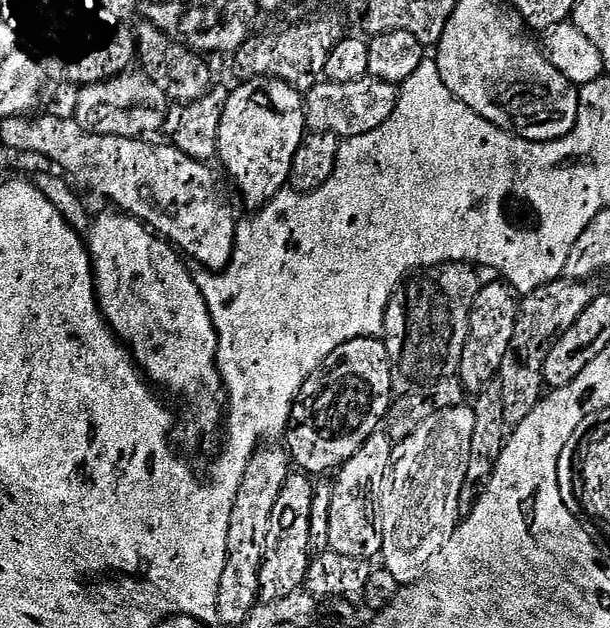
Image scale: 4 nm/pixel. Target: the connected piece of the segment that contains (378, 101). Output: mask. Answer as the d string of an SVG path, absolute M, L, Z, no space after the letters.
M366 79L345 84L321 82L306 93L304 119L312 132L334 134L344 140L383 128L392 119L398 99L397 85Z

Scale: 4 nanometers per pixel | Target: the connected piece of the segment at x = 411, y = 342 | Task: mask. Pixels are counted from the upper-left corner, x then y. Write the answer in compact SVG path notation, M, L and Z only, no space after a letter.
M439 264L437 268L429 268L413 275L400 291L392 296L384 315L382 339L390 354L392 391L397 397L427 392L434 385L453 379L459 373L462 350L466 350L470 334L472 310L476 307L476 299L481 289L476 271L470 264Z

